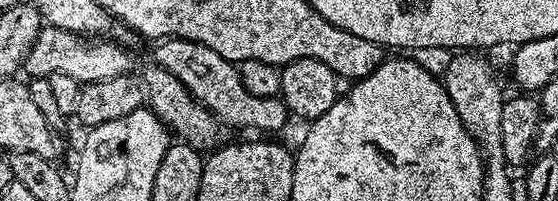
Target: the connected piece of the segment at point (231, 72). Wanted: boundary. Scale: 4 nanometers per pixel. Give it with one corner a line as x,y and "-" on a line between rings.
173,37
164,40
155,49
154,64
160,69
169,71
200,105
209,110
223,124
236,125
239,129
261,129
262,134
275,135
275,132
289,121
287,105
283,98
262,97
245,91
245,83
241,83
239,70
232,62
217,55
213,47
205,47
196,41

